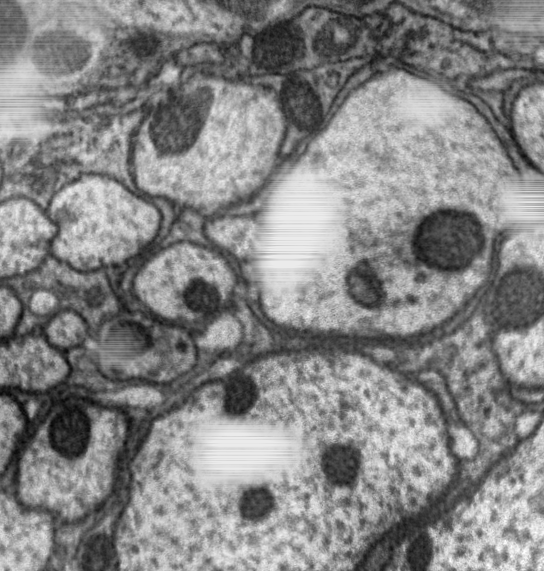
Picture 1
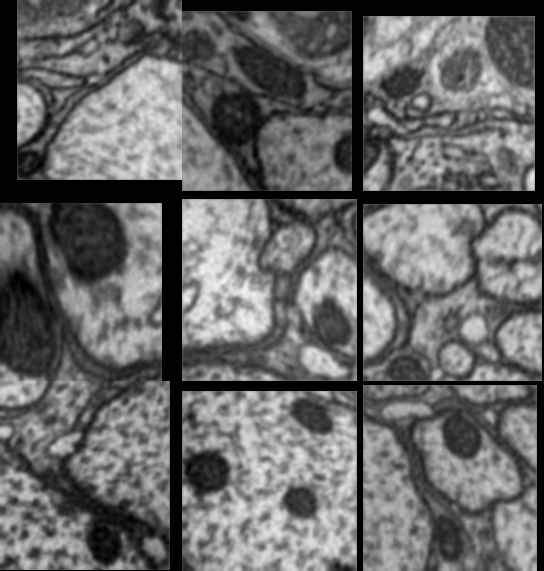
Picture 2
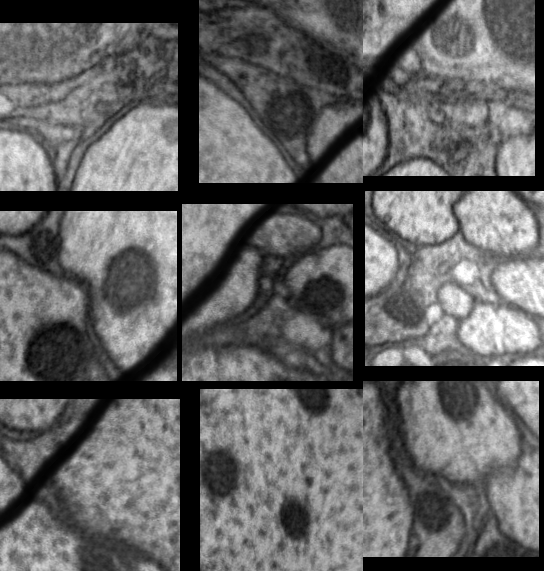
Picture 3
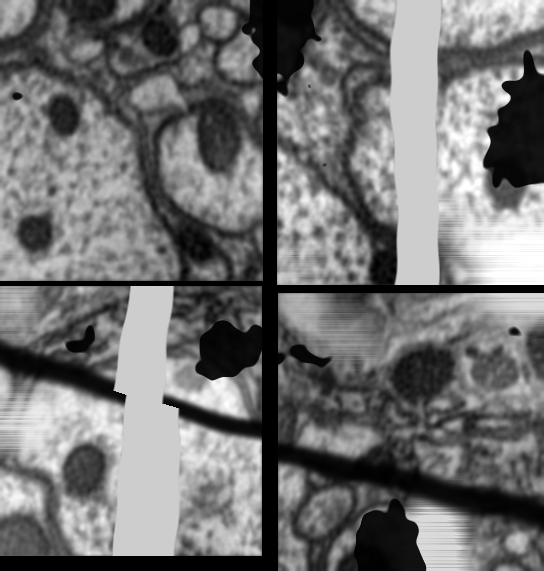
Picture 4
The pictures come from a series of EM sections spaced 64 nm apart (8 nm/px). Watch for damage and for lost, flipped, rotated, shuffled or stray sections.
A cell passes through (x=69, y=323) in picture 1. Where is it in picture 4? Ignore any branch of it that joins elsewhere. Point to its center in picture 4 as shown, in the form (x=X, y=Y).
(x=219, y=23)

